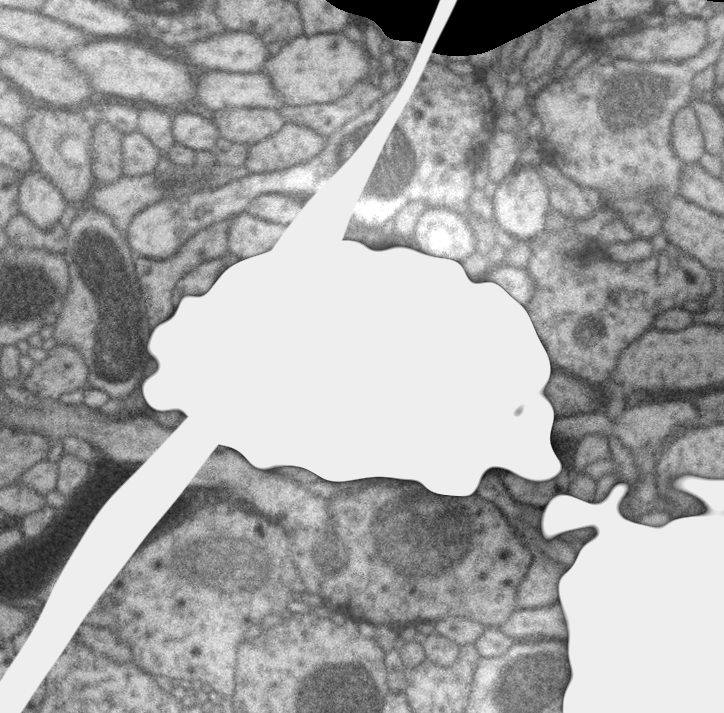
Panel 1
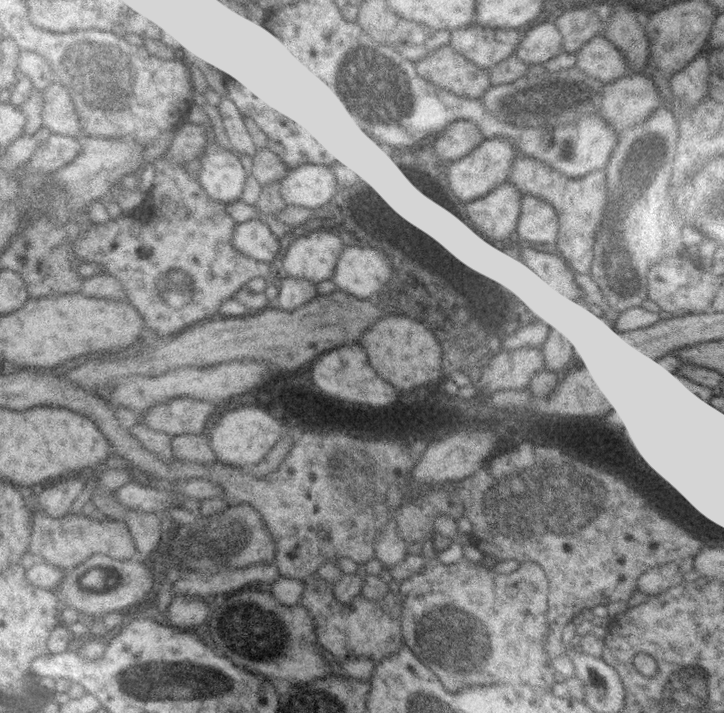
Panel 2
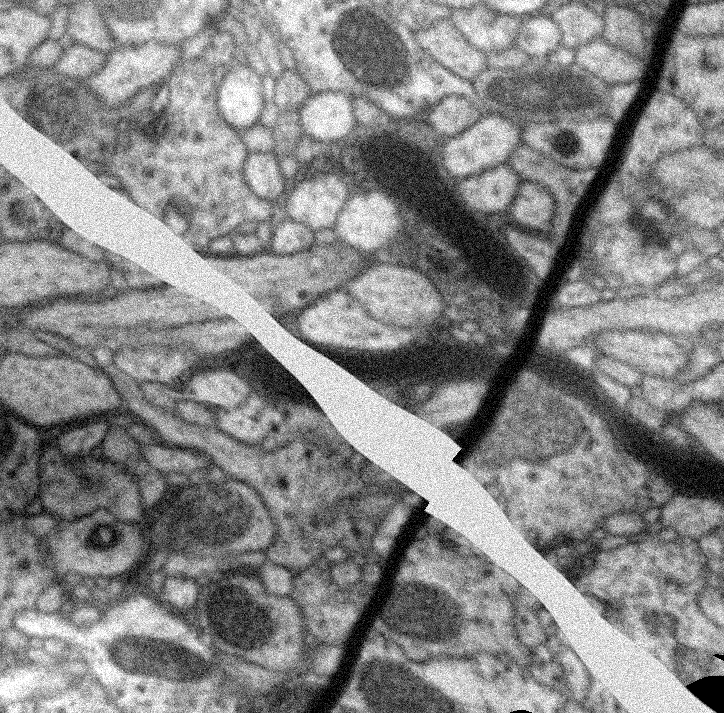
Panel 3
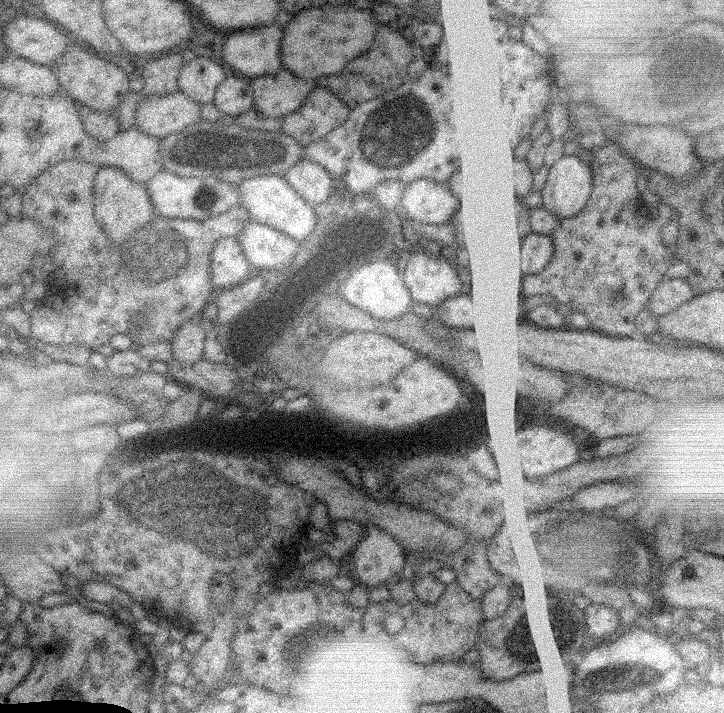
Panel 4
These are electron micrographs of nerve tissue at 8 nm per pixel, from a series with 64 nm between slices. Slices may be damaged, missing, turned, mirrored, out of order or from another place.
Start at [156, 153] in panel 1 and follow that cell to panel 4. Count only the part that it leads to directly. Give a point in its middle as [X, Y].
[164, 115]

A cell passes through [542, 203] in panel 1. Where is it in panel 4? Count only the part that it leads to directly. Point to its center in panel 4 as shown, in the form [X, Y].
[567, 189]

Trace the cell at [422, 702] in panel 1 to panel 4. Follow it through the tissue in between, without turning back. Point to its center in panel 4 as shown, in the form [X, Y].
[435, 634]

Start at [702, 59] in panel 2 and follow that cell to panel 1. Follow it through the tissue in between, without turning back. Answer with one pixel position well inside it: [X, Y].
[42, 200]

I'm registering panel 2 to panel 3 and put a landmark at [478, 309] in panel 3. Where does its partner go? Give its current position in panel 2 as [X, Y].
[469, 359]

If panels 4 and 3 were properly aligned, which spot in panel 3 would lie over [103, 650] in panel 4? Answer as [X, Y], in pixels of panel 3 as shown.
[618, 583]

